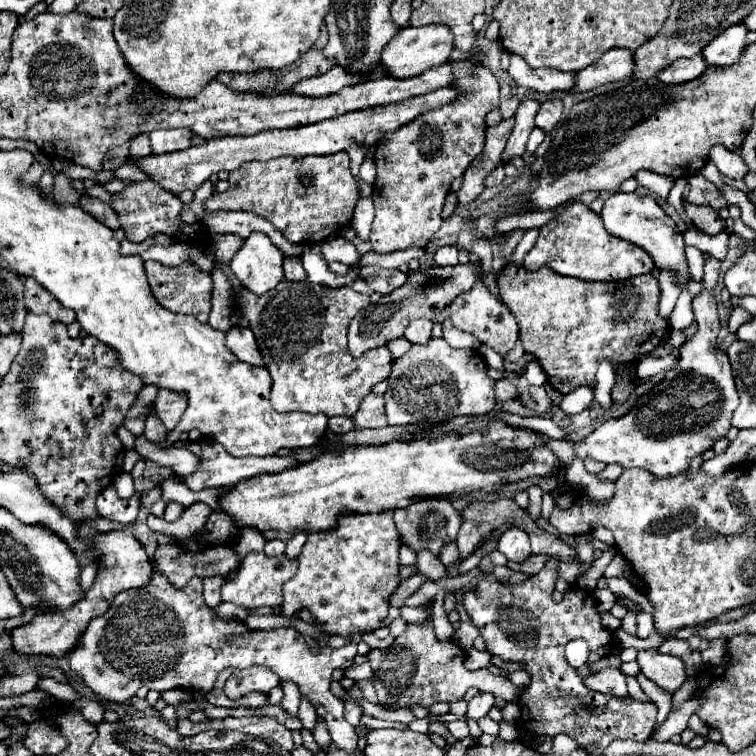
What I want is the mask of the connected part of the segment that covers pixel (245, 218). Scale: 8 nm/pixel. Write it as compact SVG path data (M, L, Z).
M218 210L218 212L210 212L204 216L202 226L210 232L210 234L218 234L218 232L232 232L238 234L240 238L246 238L252 230L260 230L264 234L270 236L270 240L282 250L284 256L302 256L302 246L286 242L284 236L264 218L256 216L256 214L248 214L248 212L228 212L228 210Z

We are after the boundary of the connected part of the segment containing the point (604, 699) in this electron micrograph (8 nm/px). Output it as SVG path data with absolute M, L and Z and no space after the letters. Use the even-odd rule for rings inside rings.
M552 556L546 566L534 574L532 578L520 582L520 584L510 584L510 582L500 582L492 572L486 574L478 586L474 590L464 592L464 610L466 614L472 618L472 622L476 624L476 628L480 630L480 636L486 642L486 650L494 656L500 656L504 660L522 660L532 676L528 688L522 690L520 694L520 704L524 706L522 716L520 716L520 728L534 732L538 736L556 736L560 732L568 734L570 738L574 738L578 742L580 748L584 746L608 746L608 738L612 740L648 740L654 726L656 726L656 704L654 702L638 702L638 700L622 700L618 696L608 696L608 694L600 694L600 692L592 692L582 684L582 678L576 674L576 670L566 662L564 658L564 646L574 640L574 638L582 638L590 644L590 660L600 660L600 656L606 656L610 652L610 644L612 644L612 632L604 630L604 626L600 624L600 616L596 610L596 602L592 598L592 594L578 586L572 586L564 594L563 600L558 604L552 600L552 592L554 592L554 582L558 578L558 566L560 566L560 558ZM616 710L624 710L624 726L584 726L584 722L604 722L604 714L616 714ZM580 726L582 734L574 734L574 728Z

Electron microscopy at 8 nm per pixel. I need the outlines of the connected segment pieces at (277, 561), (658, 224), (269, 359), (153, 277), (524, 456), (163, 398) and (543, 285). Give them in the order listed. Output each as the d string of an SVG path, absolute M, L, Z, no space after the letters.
M252 552L248 554L234 578L226 578L222 586L222 602L232 602L236 606L244 608L258 608L258 606L280 606L282 604L282 586L288 582L288 578L294 578L296 574L296 558L288 558L286 554L282 556L266 556L264 552Z
M616 192L612 194L602 208L602 220L604 226L610 234L620 236L622 240L628 240L640 248L644 248L658 270L668 270L674 274L676 284L680 286L680 290L686 290L688 294L696 296L702 290L702 284L690 278L688 272L688 262L684 256L684 240L682 240L682 232L676 228L674 220L670 216L666 216L666 212L658 206L658 202L652 196L638 196L638 194L622 194Z
M282 280L274 290L262 296L242 288L236 294L236 306L250 322L264 366L272 376L270 402L276 412L300 410L308 414L354 416L372 386L388 378L392 354L388 346L380 346L354 358L346 348L348 324L370 304L368 294L360 294L350 286L324 286L322 298L328 302L320 302L320 294L314 294L310 286L310 282L288 286L288 280Z
M146 262L146 276L148 276L148 284L152 288L154 298L168 310L172 312L180 312L180 314L192 314L198 322L208 322L208 314L210 314L210 298L212 298L212 280L210 274L202 274L198 272L192 264L182 264L176 268L164 266L160 262Z
M502 422L488 426L482 432L470 432L466 436L448 436L434 442L388 442L380 446L358 446L346 452L328 452L312 462L304 462L292 470L278 474L262 474L238 482L232 490L222 496L222 508L228 512L238 526L258 528L266 540L282 538L288 540L296 532L330 530L336 524L340 512L380 512L404 508L420 498L466 494L472 490L496 492L504 484L526 478L526 476L550 476L560 468L554 454L540 446L540 438L532 430L514 430Z
M158 390L158 398L154 402L154 410L158 418L164 422L168 430L174 430L180 422L182 414L188 408L188 396L184 392L172 392L172 390Z
M508 264L498 274L498 298L510 308L520 326L520 342L526 352L534 354L538 364L548 374L548 384L562 394L578 386L594 386L594 374L600 360L608 358L614 364L634 364L650 354L666 336L668 322L658 316L660 286L652 274L640 274L620 282L584 282L560 276L542 266L540 270L526 270L524 266Z

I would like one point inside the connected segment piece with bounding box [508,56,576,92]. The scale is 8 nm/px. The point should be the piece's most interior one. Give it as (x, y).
(544, 80)

